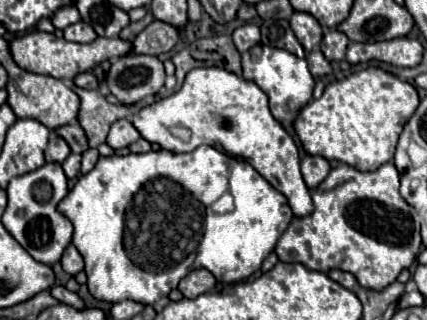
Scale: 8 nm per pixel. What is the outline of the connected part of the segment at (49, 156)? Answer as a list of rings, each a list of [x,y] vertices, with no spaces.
[[[51,139],[49,141],[49,147],[45,149],[45,159],[47,163],[63,163],[67,157],[69,157],[71,149],[69,145],[65,143],[65,139]]]

